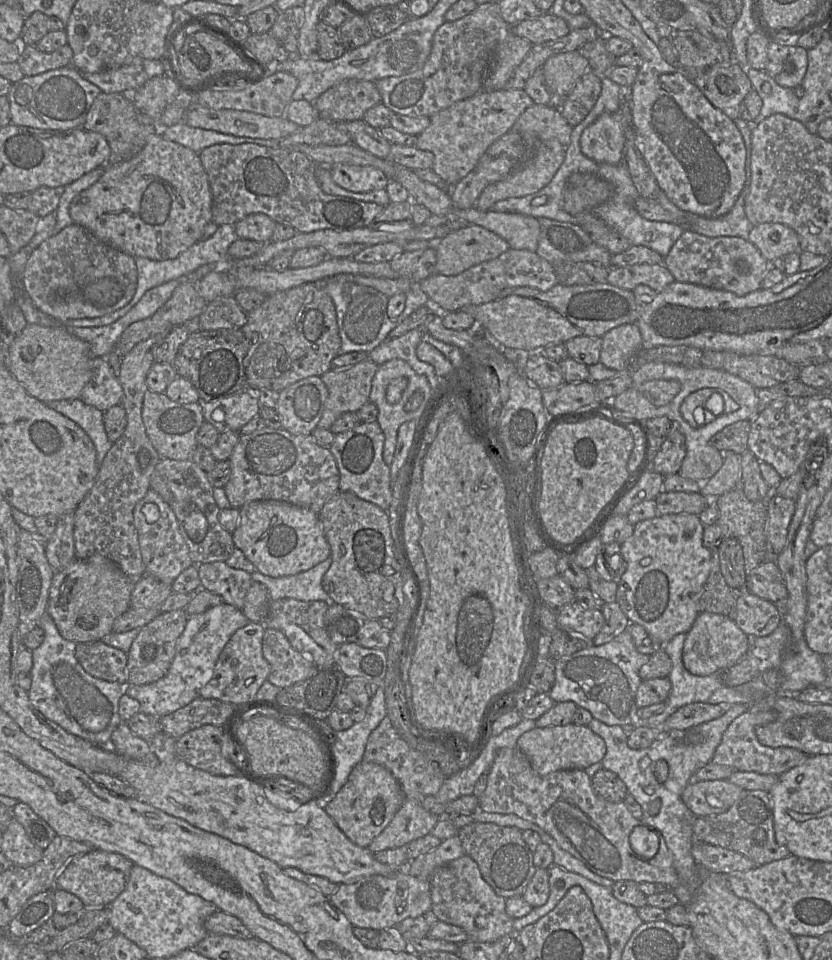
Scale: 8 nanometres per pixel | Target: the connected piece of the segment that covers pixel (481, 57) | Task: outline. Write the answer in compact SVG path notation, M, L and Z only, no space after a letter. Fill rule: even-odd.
M497 2L480 4L461 19L445 21L435 32L430 55L420 69L375 81L381 103L394 113L430 118L456 102L476 95L483 90L497 43L509 32L511 26L502 18Z

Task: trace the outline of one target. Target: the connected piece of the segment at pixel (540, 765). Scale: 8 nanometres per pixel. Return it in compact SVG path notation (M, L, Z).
M573 723L564 726L535 727L518 738L516 748L528 758L532 769L539 775L559 770L585 769L601 762L606 753L606 744L600 736L588 726Z

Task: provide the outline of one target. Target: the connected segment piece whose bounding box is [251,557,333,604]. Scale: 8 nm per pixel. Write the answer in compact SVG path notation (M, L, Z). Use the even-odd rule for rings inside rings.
M329 557L307 571L283 577L270 577L255 570L251 573L251 578L254 582L259 582L267 588L270 601L291 598L331 604L333 602L322 587L322 578L331 563L332 559Z

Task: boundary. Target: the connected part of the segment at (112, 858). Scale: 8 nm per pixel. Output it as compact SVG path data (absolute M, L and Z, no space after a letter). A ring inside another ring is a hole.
M92 849L72 858L60 871L54 889L61 889L77 896L85 907L109 906L125 889L134 863L127 857L113 852Z

